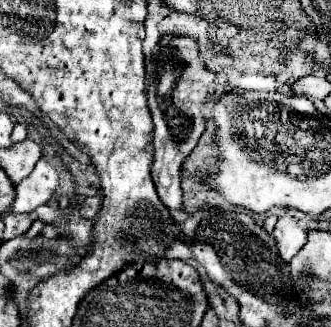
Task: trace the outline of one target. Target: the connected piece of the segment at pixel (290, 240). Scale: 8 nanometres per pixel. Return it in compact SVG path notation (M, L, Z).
M284 215L284 217L278 219L272 237L276 241L276 247L278 247L278 253L280 253L282 261L286 261L286 263L306 243L306 231L302 231L300 225L298 225L298 221L294 217L290 217L290 215Z

